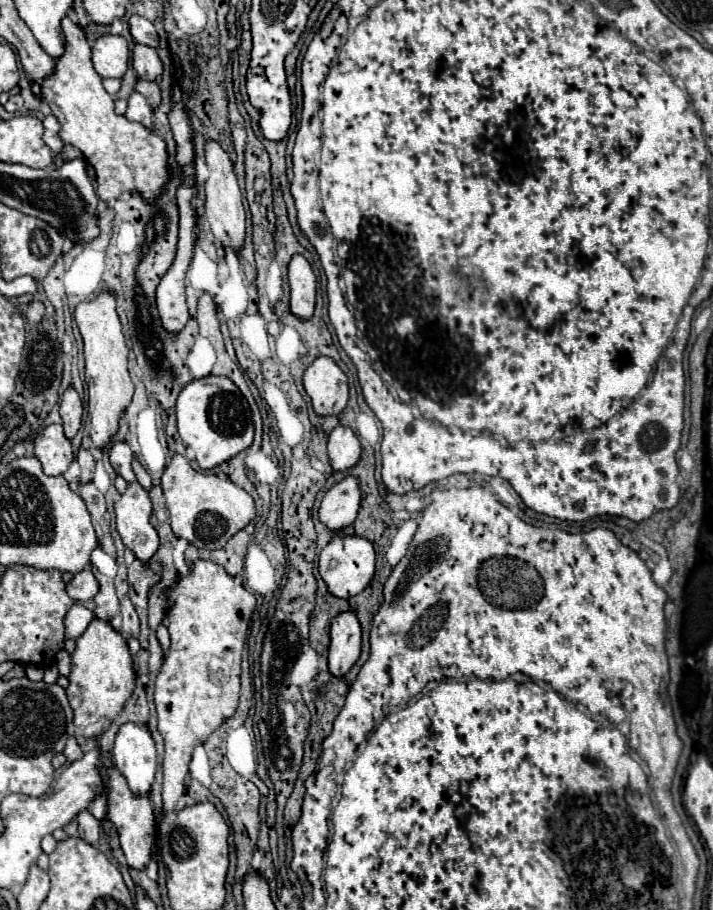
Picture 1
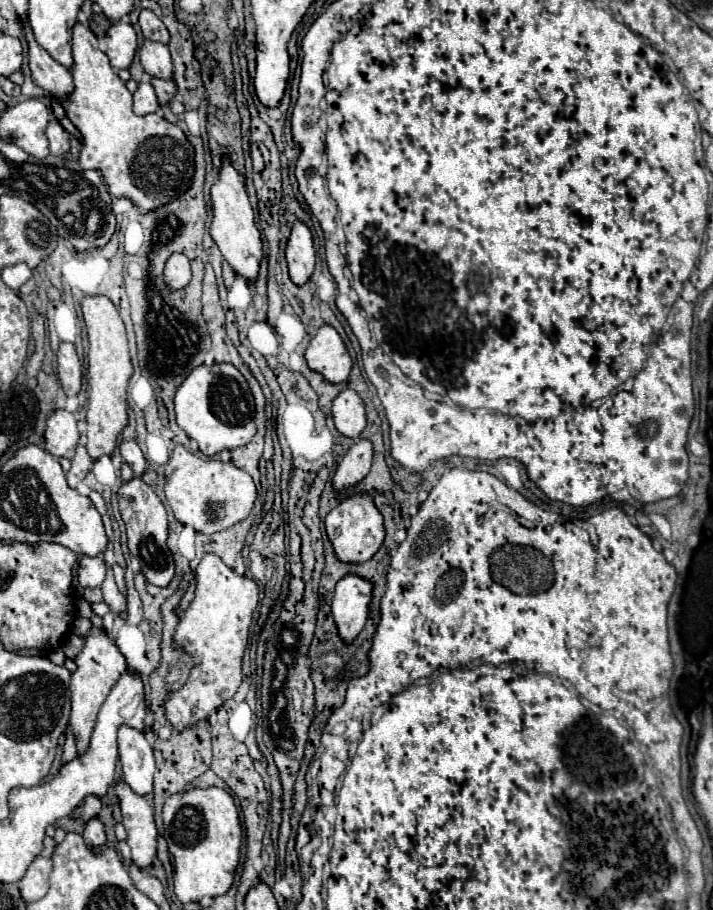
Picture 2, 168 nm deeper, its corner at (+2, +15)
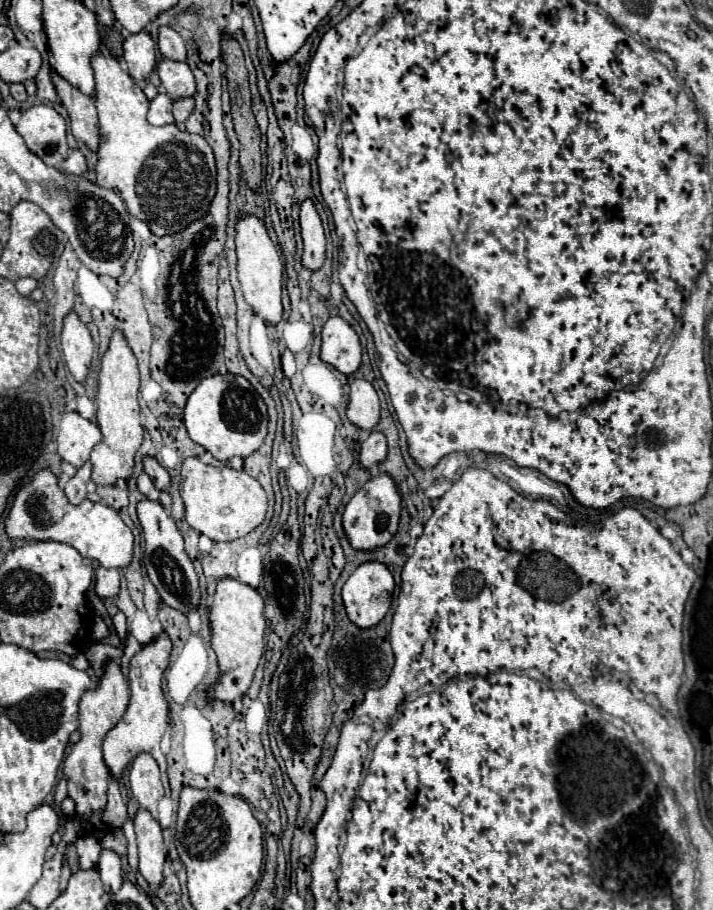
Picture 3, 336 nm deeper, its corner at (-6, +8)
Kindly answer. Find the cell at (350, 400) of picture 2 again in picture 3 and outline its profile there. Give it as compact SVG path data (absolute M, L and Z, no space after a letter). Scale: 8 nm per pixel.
M354 379L350 385L350 399L346 407L346 417L360 429L374 429L380 421L380 401L372 383L364 379Z

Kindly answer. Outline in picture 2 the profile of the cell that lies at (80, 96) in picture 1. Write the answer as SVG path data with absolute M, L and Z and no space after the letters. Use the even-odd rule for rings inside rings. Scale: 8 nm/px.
M82 24L74 26L72 54L76 88L64 108L82 134L78 164L84 170L100 170L110 194L132 200L140 212L152 212L152 208L160 208L160 204L168 204L168 200L186 192L194 176L194 146L182 128L162 116L136 116L132 112L132 94L100 50L94 32ZM154 136L158 140L148 140Z

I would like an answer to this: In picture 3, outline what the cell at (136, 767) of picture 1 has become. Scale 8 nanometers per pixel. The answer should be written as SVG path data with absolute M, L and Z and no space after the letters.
M138 753L130 767L130 789L138 799L140 807L148 809L158 817L158 801L164 797L158 763L148 753Z

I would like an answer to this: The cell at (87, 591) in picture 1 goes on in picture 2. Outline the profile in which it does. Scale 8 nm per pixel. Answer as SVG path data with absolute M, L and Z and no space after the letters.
M84 556L80 560L80 570L78 570L78 580L82 588L94 588L94 586L102 586L104 582L104 574L106 574L106 562L102 556Z

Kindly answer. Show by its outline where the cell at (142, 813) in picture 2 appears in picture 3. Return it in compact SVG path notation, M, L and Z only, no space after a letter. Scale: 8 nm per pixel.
M138 809L134 817L138 853L140 853L140 875L150 885L162 883L162 867L166 859L166 847L160 823L146 811Z

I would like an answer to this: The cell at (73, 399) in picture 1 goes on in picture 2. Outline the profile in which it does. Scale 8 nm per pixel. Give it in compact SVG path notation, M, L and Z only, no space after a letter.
M60 342L58 350L58 376L62 382L62 388L68 396L78 394L82 384L82 364L76 354L76 346L68 342Z

